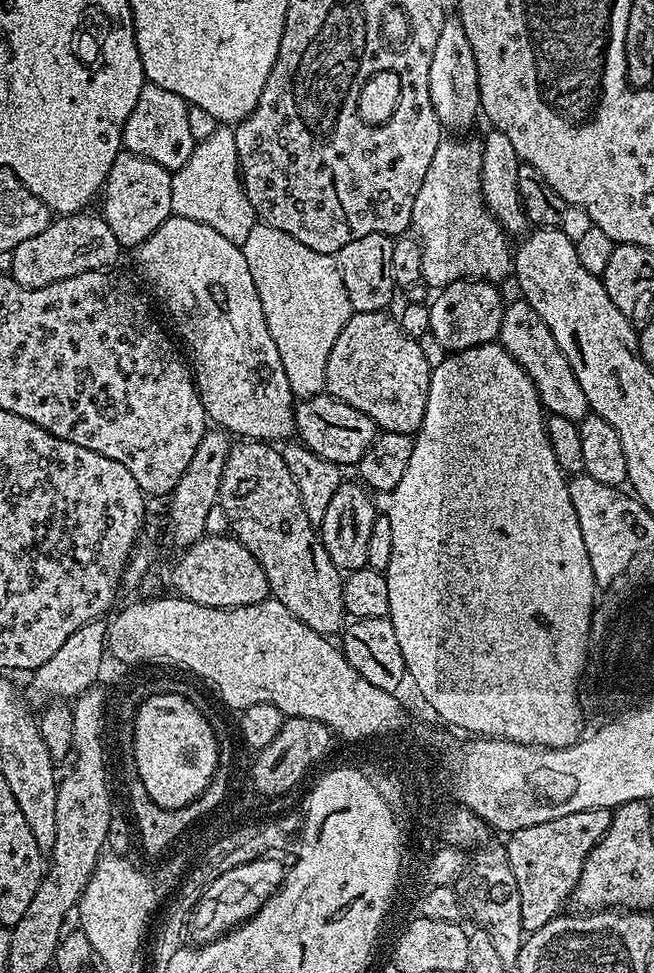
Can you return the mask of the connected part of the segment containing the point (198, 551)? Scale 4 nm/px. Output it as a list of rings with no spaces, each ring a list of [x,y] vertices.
[[[206,534],[202,539],[183,549],[179,555],[180,557],[172,564],[171,591],[184,600],[198,602],[198,606],[211,608],[237,608],[238,606],[254,606],[254,602],[269,599],[266,570],[258,566],[258,558],[254,558],[254,554],[250,554],[250,550],[246,550],[246,546],[242,546],[240,541],[231,534],[221,536]]]

